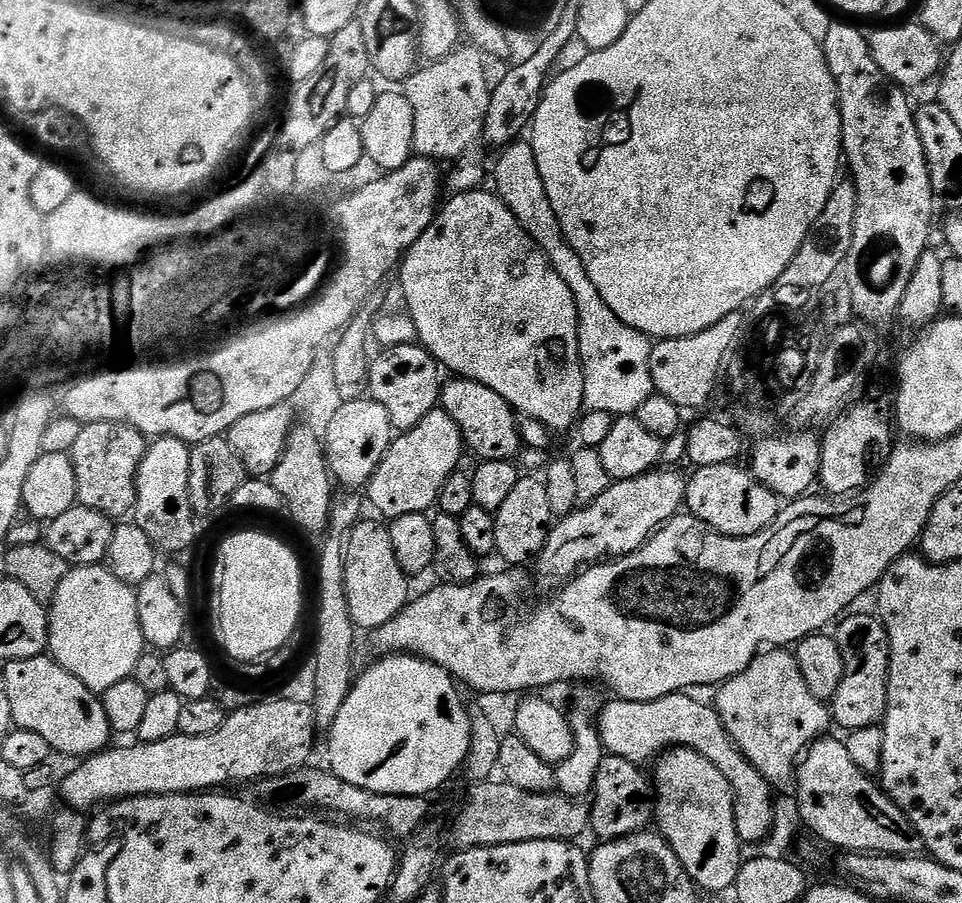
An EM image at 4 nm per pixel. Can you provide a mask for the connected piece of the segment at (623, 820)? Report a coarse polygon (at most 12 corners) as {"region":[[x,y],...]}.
{"region":[[605,755],[590,793],[597,841],[654,820],[645,769]]}

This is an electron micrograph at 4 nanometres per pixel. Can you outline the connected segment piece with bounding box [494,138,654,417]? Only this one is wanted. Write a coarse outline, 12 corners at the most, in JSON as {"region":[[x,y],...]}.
{"region":[[527,139],[494,191],[570,286],[585,413],[630,416],[654,394],[653,341],[594,290],[546,198]]}

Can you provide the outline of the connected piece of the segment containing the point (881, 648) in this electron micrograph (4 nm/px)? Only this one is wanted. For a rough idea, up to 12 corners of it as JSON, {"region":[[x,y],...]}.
{"region":[[875,615],[835,625],[842,683],[830,716],[845,733],[888,709],[888,632]]}

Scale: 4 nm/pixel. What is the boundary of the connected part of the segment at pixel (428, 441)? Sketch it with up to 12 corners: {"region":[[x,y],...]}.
{"region":[[436,407],[368,480],[389,521],[437,507],[466,445]]}

